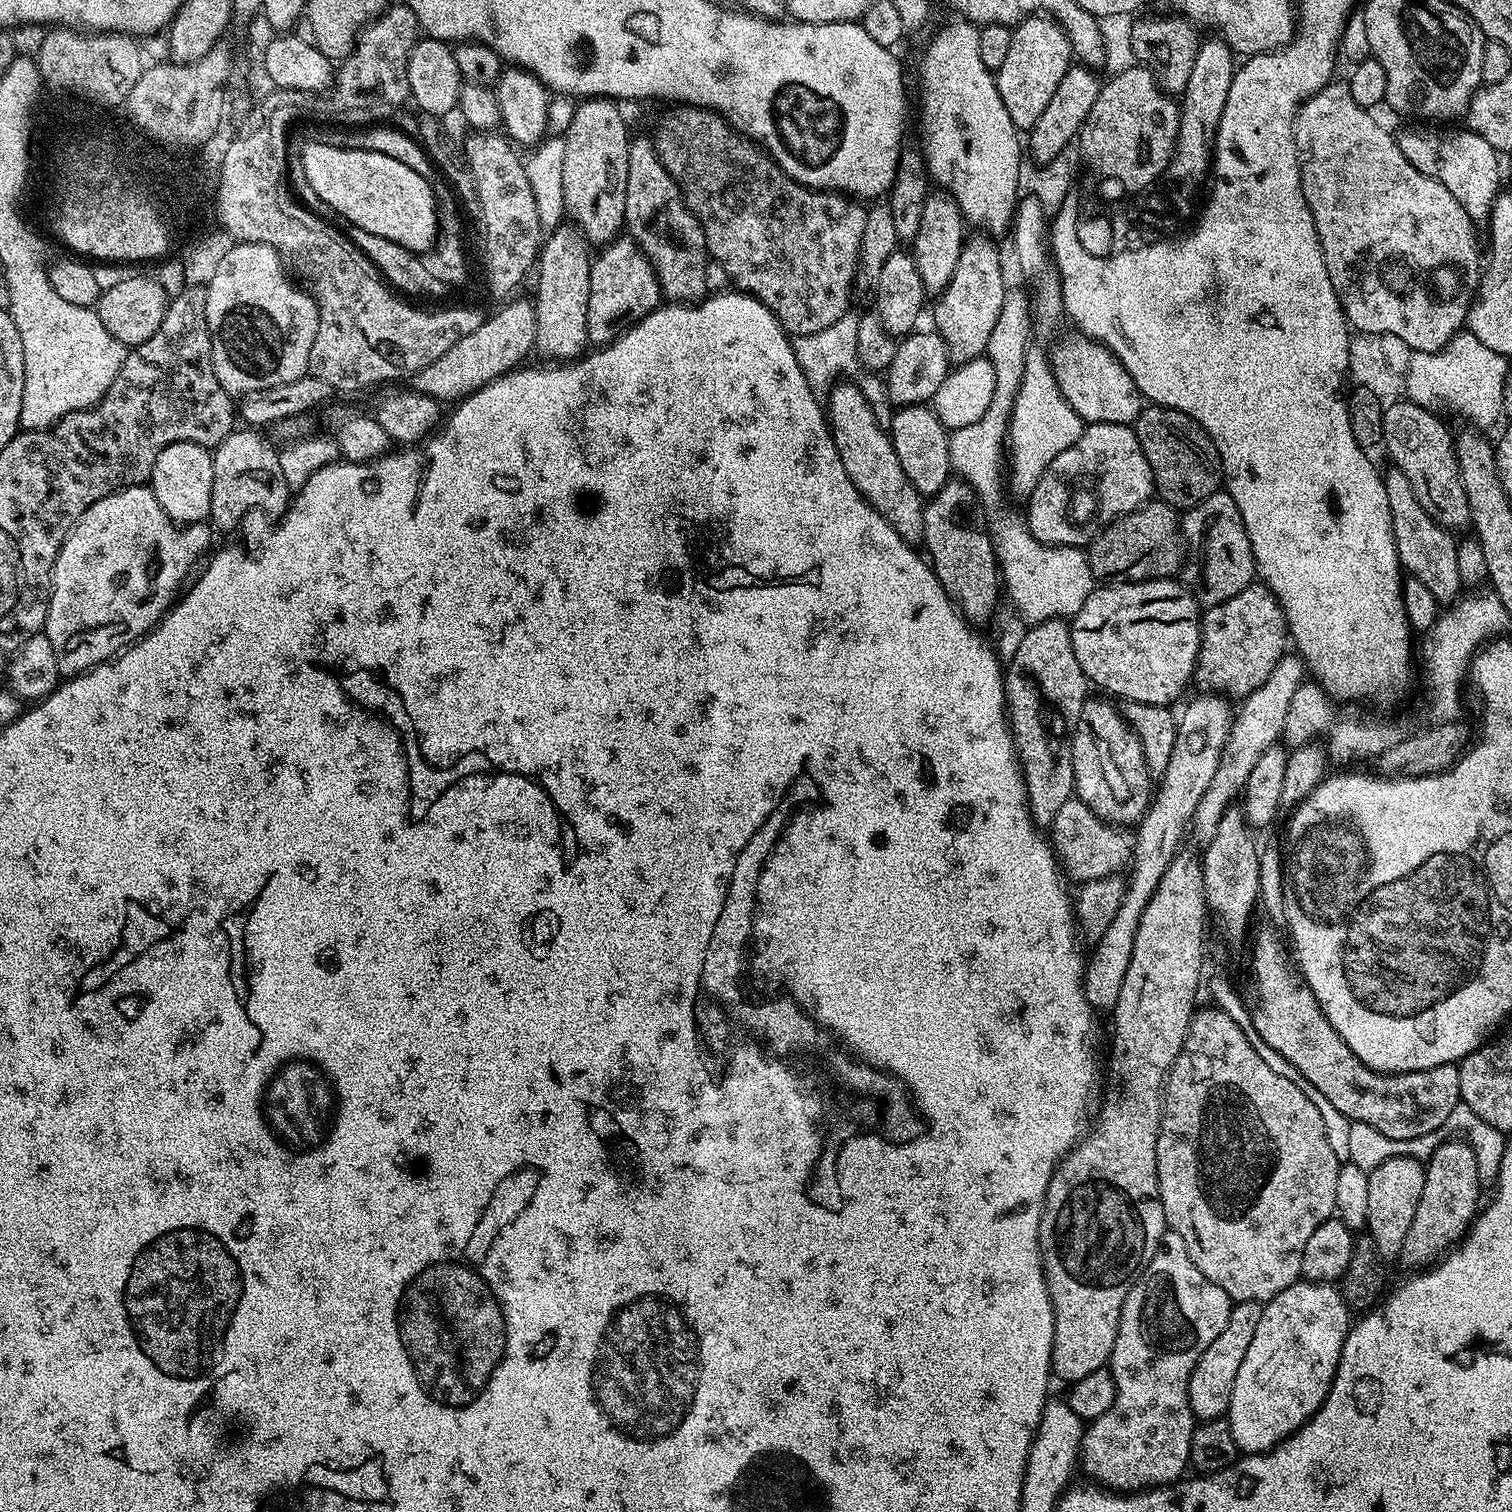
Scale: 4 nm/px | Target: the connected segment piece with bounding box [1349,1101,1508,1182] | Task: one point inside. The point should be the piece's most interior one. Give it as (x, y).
(1368, 1148)

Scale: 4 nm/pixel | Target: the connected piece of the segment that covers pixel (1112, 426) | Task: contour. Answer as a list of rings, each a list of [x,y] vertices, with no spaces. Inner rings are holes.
[[[1118,423],[1088,424],[1085,425],[1082,438],[1058,454],[1043,472],[1038,485],[1028,497],[1026,527],[1044,544],[1085,547],[1106,525],[1143,507],[1154,493],[1153,472],[1142,453],[1135,429],[1131,425]]]

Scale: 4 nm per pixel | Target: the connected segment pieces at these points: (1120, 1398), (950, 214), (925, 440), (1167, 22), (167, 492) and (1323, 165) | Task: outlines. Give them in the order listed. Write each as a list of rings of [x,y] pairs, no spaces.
[[[1171,1230],[1165,1231],[1152,1261],[1137,1276],[1122,1306],[1110,1361],[1116,1387],[1114,1406],[1110,1406],[1102,1418],[1091,1421],[1085,1427],[1080,1443],[1078,1464],[1082,1472],[1084,1468],[1085,1474],[1089,1476],[1085,1477],[1089,1481],[1127,1494],[1159,1488],[1185,1475],[1184,1467],[1187,1469],[1190,1464],[1190,1438],[1194,1431],[1194,1417],[1188,1397],[1190,1374],[1198,1358],[1202,1358],[1206,1346],[1210,1346],[1210,1342],[1214,1342],[1214,1338],[1226,1330],[1233,1303],[1222,1286],[1214,1286],[1214,1282],[1205,1280],[1202,1270],[1194,1266],[1182,1237]]]
[[[936,190],[925,198],[922,223],[918,226],[918,234],[910,242],[910,255],[914,258],[914,266],[918,266],[918,278],[922,278],[922,286],[929,297],[939,296],[946,286],[950,286],[950,278],[954,278],[954,269],[964,249],[964,228],[966,221],[960,207],[947,191]]]
[[[905,404],[895,411],[892,428],[890,424],[894,454],[898,454],[898,463],[902,465],[906,478],[910,478],[910,486],[914,486],[921,497],[931,498],[942,490],[942,486],[953,475],[948,445],[949,429],[945,428],[931,407],[924,404]]]
[[[1167,14],[1157,20],[1136,20],[1132,24],[1132,33],[1128,36],[1128,44],[1143,67],[1152,71],[1156,85],[1169,94],[1183,93],[1186,82],[1190,82],[1190,70],[1194,70],[1194,58],[1198,58],[1198,50],[1202,39],[1197,25],[1185,20],[1179,14]]]
[[[172,443],[155,459],[149,485],[163,512],[176,523],[186,525],[205,521],[209,517],[213,490],[212,452],[196,443]]]
[[[1329,82],[1323,92],[1316,92],[1301,104],[1296,111],[1296,151],[1300,158],[1300,181],[1306,202],[1310,206],[1310,214],[1314,214],[1314,222],[1318,230],[1318,238],[1322,242],[1322,254],[1326,258],[1326,274],[1330,274],[1330,282],[1344,307],[1344,317],[1356,332],[1369,332],[1379,336],[1402,338],[1413,353],[1437,352],[1445,348],[1453,338],[1465,327],[1469,308],[1477,294],[1482,275],[1480,266],[1480,244],[1476,241],[1477,225],[1463,210],[1457,198],[1446,190],[1442,182],[1420,173],[1406,160],[1399,149],[1397,137],[1387,132],[1373,113],[1367,108],[1358,106],[1354,98],[1350,98],[1347,83]]]

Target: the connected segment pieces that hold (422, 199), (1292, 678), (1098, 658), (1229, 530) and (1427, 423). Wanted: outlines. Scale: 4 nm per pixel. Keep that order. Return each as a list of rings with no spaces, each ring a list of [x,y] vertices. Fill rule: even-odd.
[[[327,142],[304,148],[304,176],[312,192],[344,222],[362,226],[378,238],[390,238],[398,246],[417,254],[432,251],[440,230],[438,192],[433,181],[422,178],[390,154],[367,152],[357,148],[339,148]],[[432,187],[434,187],[432,189]]]
[[[1285,654],[1274,666],[1270,678],[1258,686],[1250,695],[1243,697],[1241,706],[1235,713],[1232,721],[1232,729],[1228,731],[1228,741],[1224,743],[1224,749],[1218,762],[1218,770],[1214,770],[1214,778],[1210,778],[1210,786],[1206,786],[1206,794],[1198,802],[1198,810],[1194,810],[1190,825],[1191,835],[1196,835],[1201,840],[1201,845],[1207,845],[1214,834],[1217,833],[1218,822],[1228,808],[1233,807],[1232,800],[1241,795],[1245,789],[1250,772],[1258,763],[1258,758],[1265,754],[1266,750],[1278,744],[1284,735],[1287,711],[1290,710],[1294,692],[1300,684],[1306,680],[1306,669],[1303,660],[1296,654]]]
[[[1169,578],[1167,580],[1140,580],[1137,584],[1109,584],[1107,586],[1093,587],[1090,598],[1082,602],[1082,610],[1078,610],[1076,616],[1071,617],[1070,627],[1072,630],[1072,645],[1074,646],[1074,658],[1078,658],[1078,666],[1082,666],[1084,676],[1093,685],[1105,688],[1107,695],[1112,698],[1121,696],[1121,701],[1146,702],[1147,704],[1162,704],[1165,706],[1175,705],[1175,700],[1184,692],[1187,684],[1191,685],[1196,670],[1196,659],[1200,653],[1200,622],[1202,619],[1202,604],[1188,592],[1179,579]]]
[[[1226,490],[1210,494],[1202,502],[1187,509],[1182,516],[1182,532],[1186,537],[1186,563],[1182,568],[1185,585],[1200,584],[1204,580],[1202,604],[1205,609],[1234,598],[1257,579],[1256,559],[1234,498]]]
[[[1407,398],[1387,405],[1384,409],[1384,438],[1383,447],[1388,447],[1388,456],[1391,463],[1400,468],[1402,474],[1406,474],[1410,487],[1418,502],[1434,522],[1449,530],[1456,528],[1468,528],[1472,523],[1470,514],[1470,502],[1466,502],[1466,490],[1462,486],[1460,467],[1456,457],[1456,442],[1454,432],[1451,432],[1442,421],[1436,417],[1437,413],[1431,408],[1423,408],[1421,404],[1414,404]]]

